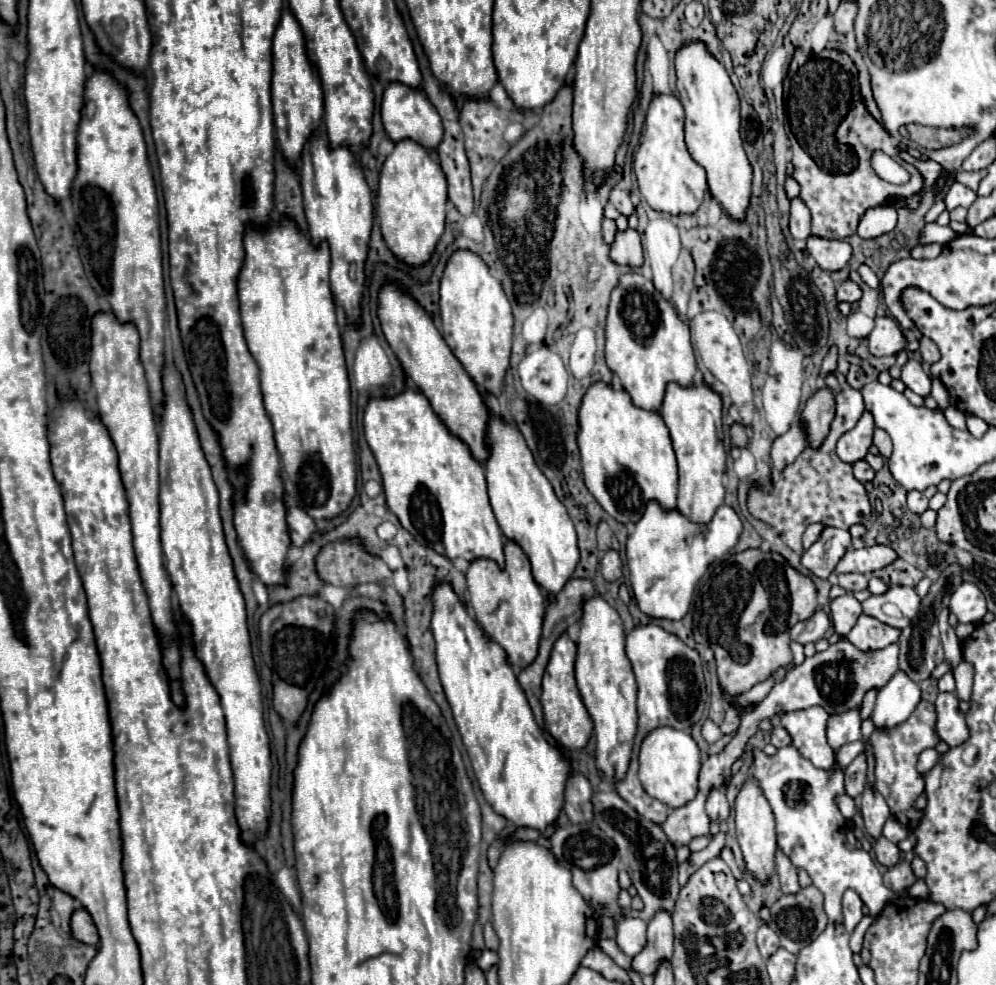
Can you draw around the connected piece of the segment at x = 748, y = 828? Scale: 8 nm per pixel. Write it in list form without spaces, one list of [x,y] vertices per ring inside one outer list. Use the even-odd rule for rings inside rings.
[[[748,778],[742,786],[740,792],[736,796],[736,806],[734,806],[734,814],[736,814],[736,836],[744,854],[744,862],[746,868],[760,880],[768,880],[774,872],[774,852],[776,852],[776,832],[774,832],[774,814],[772,808],[762,792],[762,788],[758,786],[756,778]]]

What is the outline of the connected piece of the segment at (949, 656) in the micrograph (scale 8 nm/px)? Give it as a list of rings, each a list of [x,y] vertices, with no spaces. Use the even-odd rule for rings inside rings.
[[[944,608],[940,618],[940,638],[942,638],[942,648],[944,648],[944,660],[950,664],[950,672],[954,672],[954,668],[960,664],[962,658],[962,644],[954,634],[954,628],[948,624],[948,610]]]

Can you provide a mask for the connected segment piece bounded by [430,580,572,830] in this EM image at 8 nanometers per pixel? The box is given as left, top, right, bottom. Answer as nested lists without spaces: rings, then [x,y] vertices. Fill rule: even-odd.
[[[446,580],[438,582],[432,590],[432,602],[434,602],[434,612],[432,612],[430,630],[436,640],[438,674],[440,674],[448,704],[452,708],[458,732],[470,756],[474,774],[484,792],[484,798],[492,804],[492,808],[498,814],[506,816],[516,826],[530,826],[530,828],[544,830],[548,824],[556,820],[562,808],[562,792],[564,792],[566,776],[572,770],[572,762],[544,738],[544,734],[540,732],[534,720],[526,694],[520,688],[516,674],[506,658],[506,652],[502,650],[500,644],[492,642],[482,630],[482,626],[470,616],[468,606],[454,592],[452,584]]]

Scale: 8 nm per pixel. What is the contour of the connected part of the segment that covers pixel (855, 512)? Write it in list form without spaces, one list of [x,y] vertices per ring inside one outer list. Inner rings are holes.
[[[846,388],[838,392],[836,394],[836,418],[830,426],[830,434],[824,440],[822,448],[818,448],[818,452],[814,452],[812,448],[806,448],[794,464],[786,466],[784,472],[776,476],[776,480],[770,484],[768,494],[766,494],[766,488],[754,488],[748,496],[750,514],[766,522],[768,526],[772,526],[784,538],[784,542],[796,552],[802,552],[800,538],[804,530],[814,522],[848,530],[850,526],[864,524],[870,518],[872,506],[868,502],[864,486],[854,478],[852,466],[842,462],[834,450],[838,438],[856,426],[864,410],[866,408],[864,408],[860,390]]]

